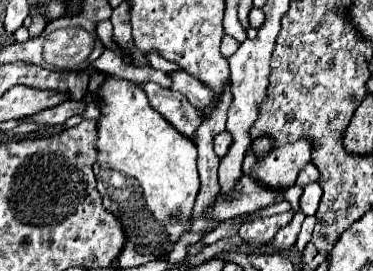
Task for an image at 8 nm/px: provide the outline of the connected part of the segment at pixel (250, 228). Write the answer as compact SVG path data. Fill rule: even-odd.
M286 211L286 213L280 213L280 215L272 215L272 217L254 219L250 223L244 223L238 233L248 243L268 243L268 241L274 239L274 235L278 233L280 227L290 223L290 215L292 215L292 211Z

